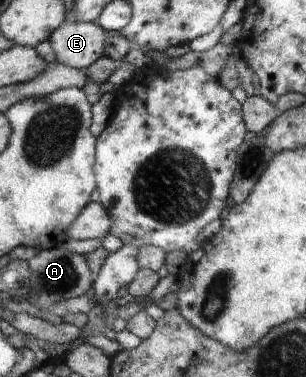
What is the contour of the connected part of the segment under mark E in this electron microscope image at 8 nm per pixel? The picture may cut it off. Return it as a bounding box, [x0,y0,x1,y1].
[50,22,108,69]

